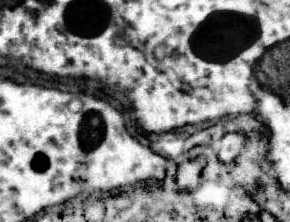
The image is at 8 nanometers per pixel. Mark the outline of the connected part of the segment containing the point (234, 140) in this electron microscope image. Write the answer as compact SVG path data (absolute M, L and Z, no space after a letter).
M234 133L234 135L222 137L218 143L218 161L220 163L232 163L238 157L242 145L244 145L244 135Z

